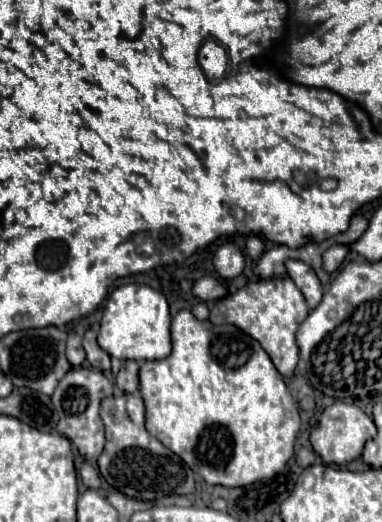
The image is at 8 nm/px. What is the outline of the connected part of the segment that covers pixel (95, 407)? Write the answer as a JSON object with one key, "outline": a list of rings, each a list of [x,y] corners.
{"outline":[[[80,366],[80,368],[72,368],[60,380],[58,388],[52,394],[52,404],[60,416],[56,430],[62,436],[66,436],[90,464],[96,462],[96,458],[100,456],[100,452],[104,448],[104,424],[102,424],[98,412],[100,412],[102,398],[112,396],[112,390],[114,390],[112,382],[102,372],[98,374],[86,366]]]}

